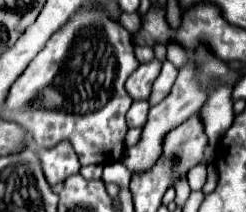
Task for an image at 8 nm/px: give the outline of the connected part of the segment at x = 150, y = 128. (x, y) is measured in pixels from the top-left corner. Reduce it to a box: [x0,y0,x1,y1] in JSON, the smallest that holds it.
[121,63,207,173]

